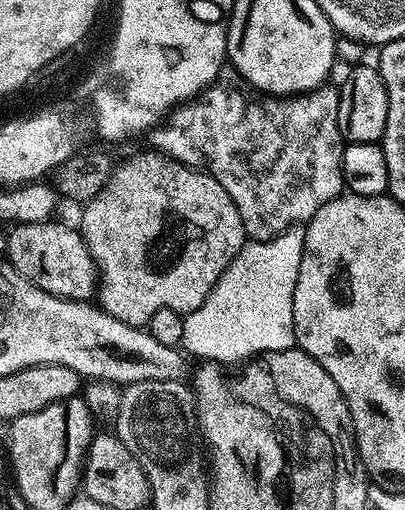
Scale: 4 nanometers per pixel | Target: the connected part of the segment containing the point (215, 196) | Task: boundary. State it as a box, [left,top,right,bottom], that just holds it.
[77,153,231,328]

